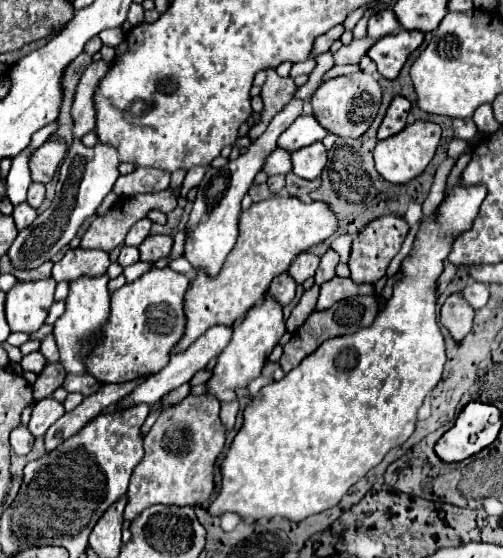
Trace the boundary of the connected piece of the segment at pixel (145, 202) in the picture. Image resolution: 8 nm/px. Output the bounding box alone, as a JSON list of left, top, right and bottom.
[80,186,180,252]

